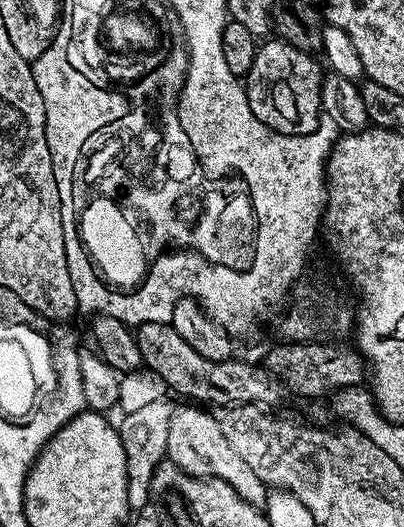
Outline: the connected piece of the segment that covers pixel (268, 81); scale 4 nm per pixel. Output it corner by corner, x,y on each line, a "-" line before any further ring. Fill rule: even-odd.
268,38
257,47
246,77
246,91
254,118
287,136
306,136
319,125
321,61
279,38

